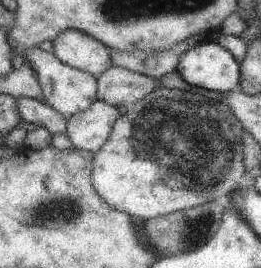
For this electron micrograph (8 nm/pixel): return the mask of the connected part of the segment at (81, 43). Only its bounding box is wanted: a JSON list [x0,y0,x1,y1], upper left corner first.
[52,30,111,77]

